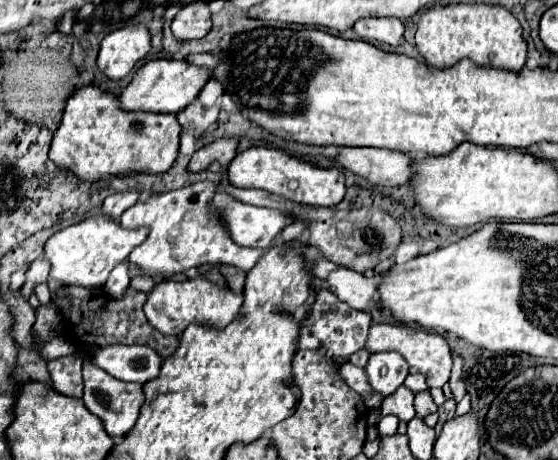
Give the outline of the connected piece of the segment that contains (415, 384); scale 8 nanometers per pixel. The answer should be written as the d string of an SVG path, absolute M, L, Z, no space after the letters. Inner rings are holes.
M411 372L405 382L403 382L405 388L409 388L413 394L421 392L421 390L427 390L427 384L425 384L425 376L421 376L419 372Z

